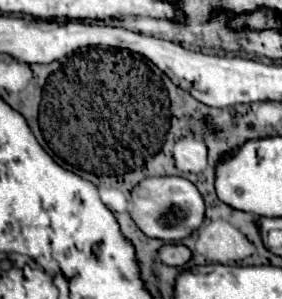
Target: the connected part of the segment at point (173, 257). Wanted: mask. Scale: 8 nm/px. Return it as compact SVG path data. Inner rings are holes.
M163 244L159 248L159 258L169 266L183 266L191 258L191 250L183 244Z

